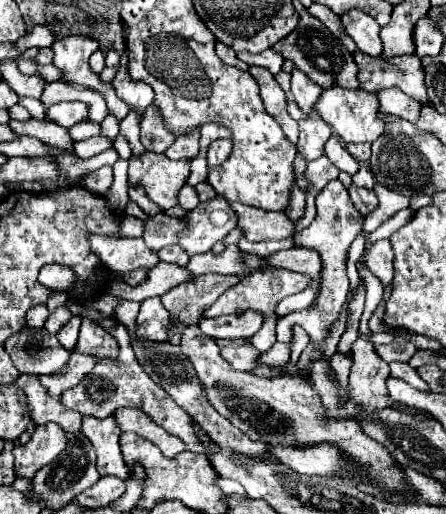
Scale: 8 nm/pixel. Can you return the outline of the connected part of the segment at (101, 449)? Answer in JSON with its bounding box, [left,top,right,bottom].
[82,416,130,480]

